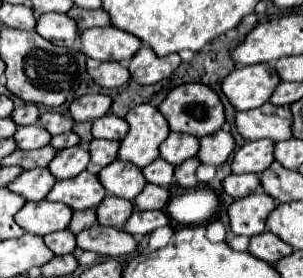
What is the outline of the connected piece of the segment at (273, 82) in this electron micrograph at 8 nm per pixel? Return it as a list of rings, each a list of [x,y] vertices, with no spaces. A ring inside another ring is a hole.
[[[270,64],[238,66],[222,80],[222,92],[236,110],[252,110],[268,102],[280,82]]]

